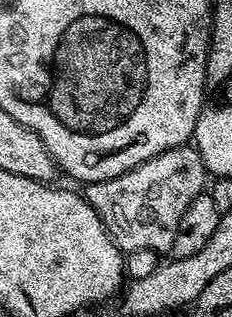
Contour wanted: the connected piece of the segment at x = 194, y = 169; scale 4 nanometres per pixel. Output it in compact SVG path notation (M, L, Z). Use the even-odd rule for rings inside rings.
M185 145L162 152L152 159L138 164L124 175L89 182L85 186L84 196L89 205L100 215L106 230L122 252L152 250L156 254L164 255L170 252L172 243L175 242L176 231L179 230L180 219L183 218L184 211L191 205L192 199L205 190L207 181L208 174L198 150L192 145Z

